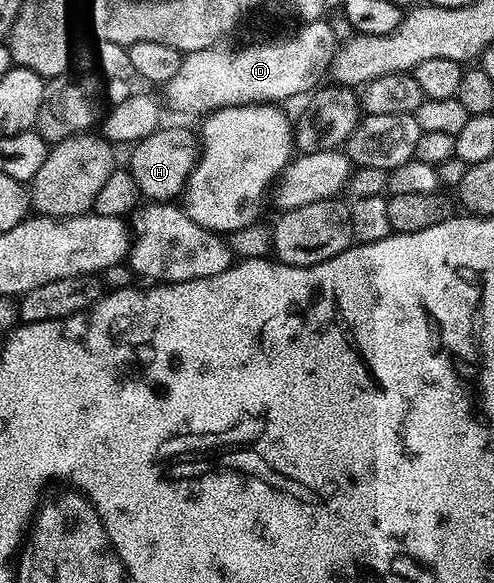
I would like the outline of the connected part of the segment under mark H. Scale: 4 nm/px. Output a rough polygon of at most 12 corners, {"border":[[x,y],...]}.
{"border":[[160,126],[130,148],[140,196],[170,203],[201,156],[187,127]]}

